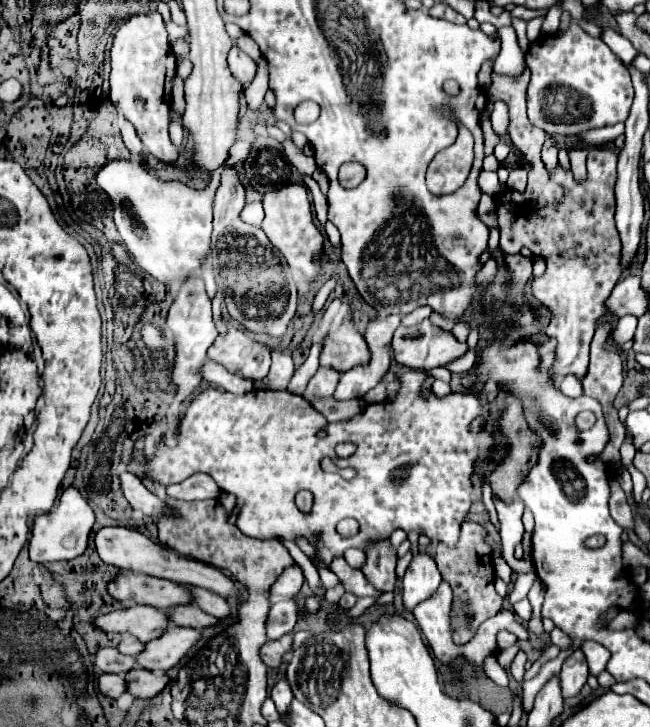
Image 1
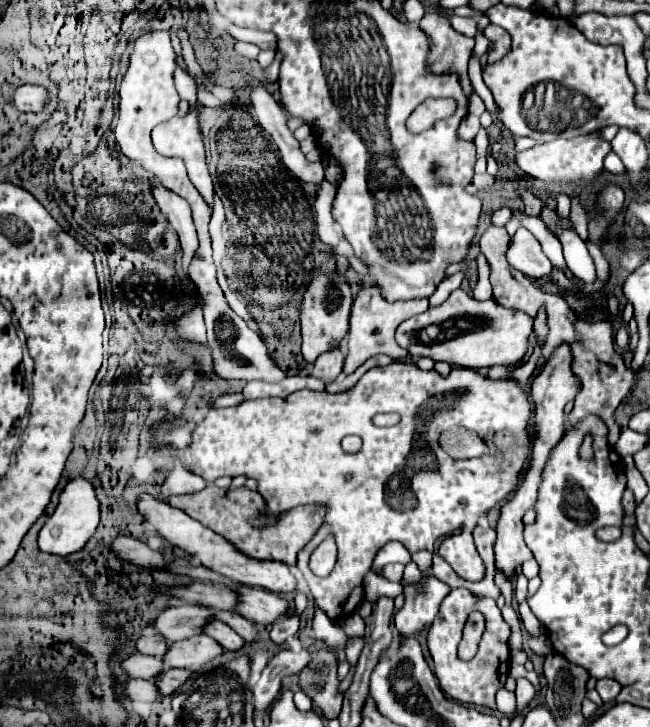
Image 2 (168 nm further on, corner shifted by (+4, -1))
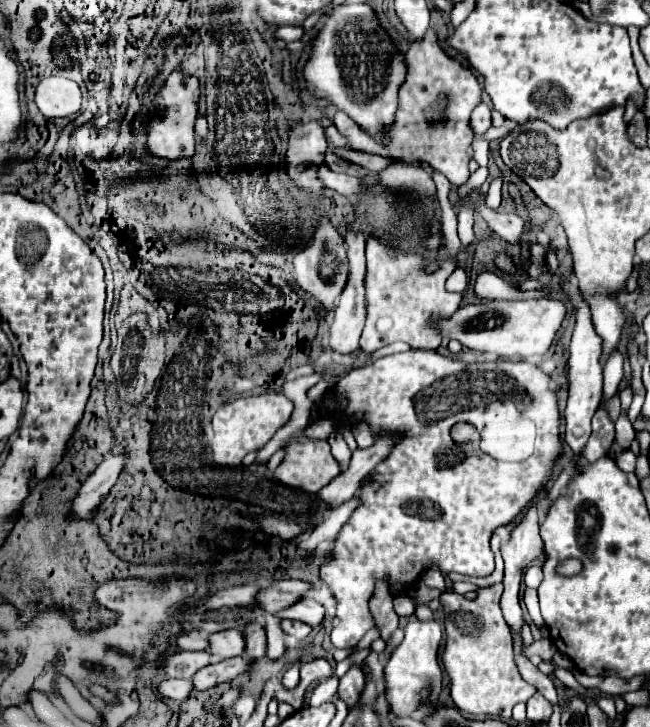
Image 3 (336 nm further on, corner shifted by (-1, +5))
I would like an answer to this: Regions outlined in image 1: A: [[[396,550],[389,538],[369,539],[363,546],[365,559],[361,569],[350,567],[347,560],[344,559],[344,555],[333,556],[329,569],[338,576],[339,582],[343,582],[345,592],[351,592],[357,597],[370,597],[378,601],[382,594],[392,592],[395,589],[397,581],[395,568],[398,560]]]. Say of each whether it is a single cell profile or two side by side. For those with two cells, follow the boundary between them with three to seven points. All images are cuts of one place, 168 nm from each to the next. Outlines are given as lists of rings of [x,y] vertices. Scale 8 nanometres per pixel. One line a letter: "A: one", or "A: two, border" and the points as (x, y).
A: two, border (361, 568), (363, 575), (375, 587), (384, 592)

